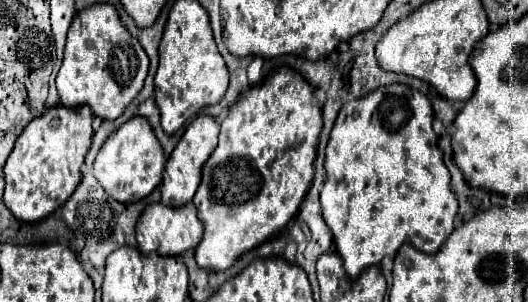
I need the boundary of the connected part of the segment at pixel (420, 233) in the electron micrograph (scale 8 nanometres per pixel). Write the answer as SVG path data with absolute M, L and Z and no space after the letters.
M404 84L382 86L342 106L326 150L324 166L328 178L320 192L320 202L322 216L334 234L334 244L348 276L358 278L364 268L378 266L384 256L394 258L404 242L434 254L452 234L458 202L450 188L450 172L442 162L438 136L432 130L432 118L430 100Z

